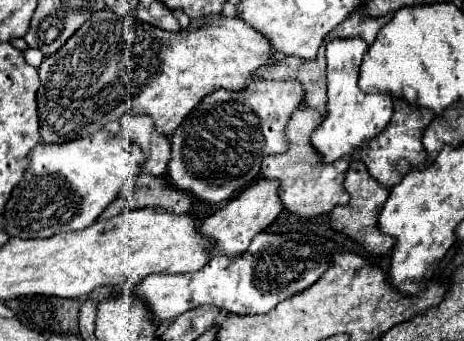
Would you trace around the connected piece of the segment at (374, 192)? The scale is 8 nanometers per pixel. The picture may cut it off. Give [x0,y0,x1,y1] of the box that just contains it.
[331,160,393,256]

